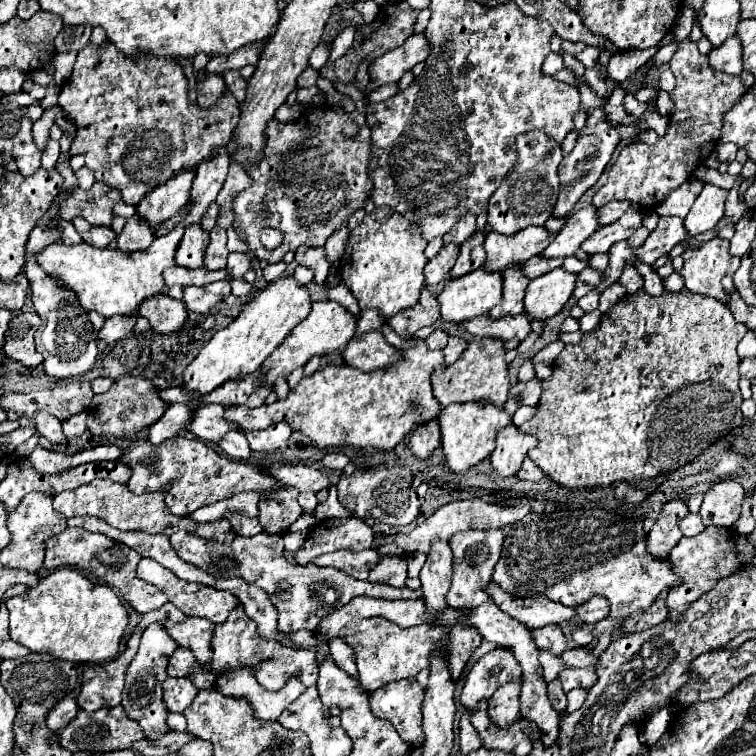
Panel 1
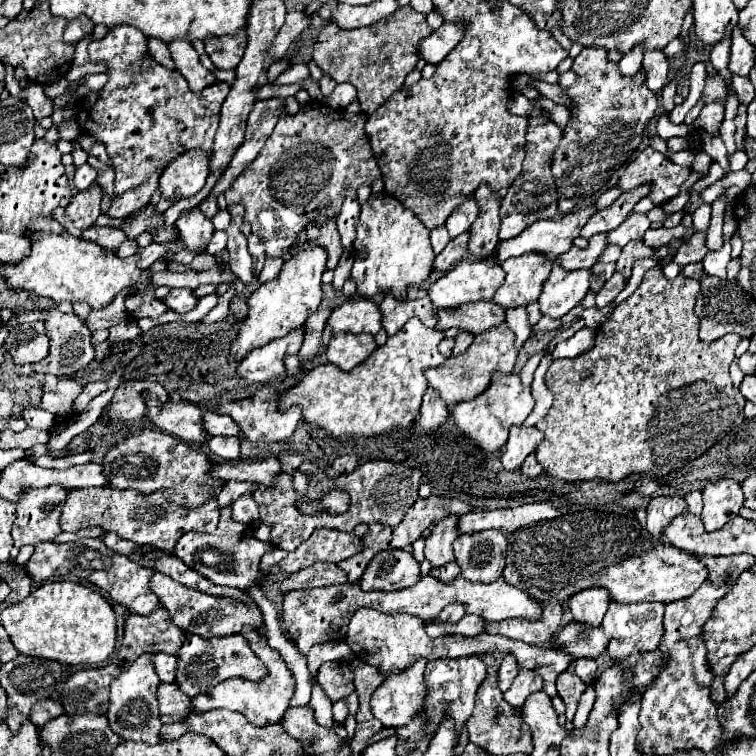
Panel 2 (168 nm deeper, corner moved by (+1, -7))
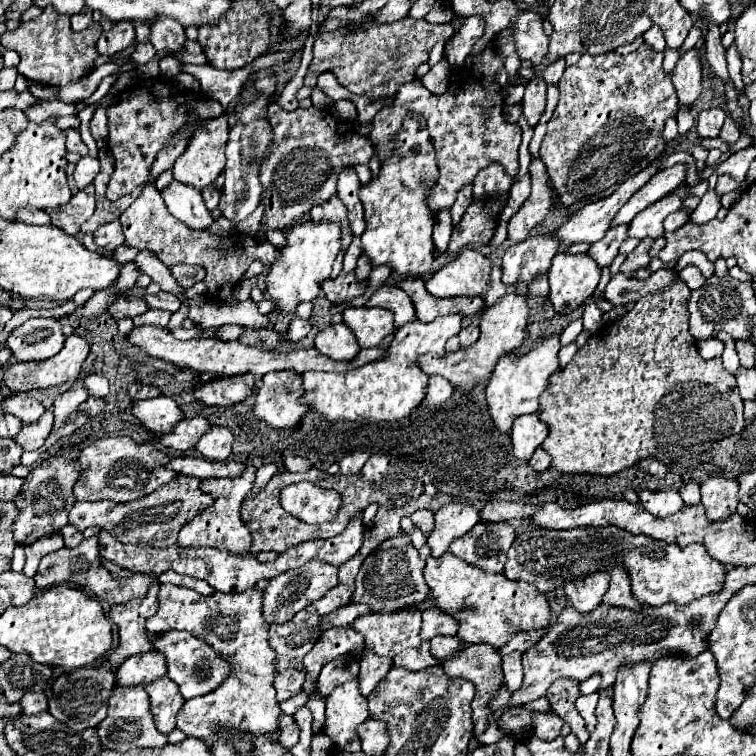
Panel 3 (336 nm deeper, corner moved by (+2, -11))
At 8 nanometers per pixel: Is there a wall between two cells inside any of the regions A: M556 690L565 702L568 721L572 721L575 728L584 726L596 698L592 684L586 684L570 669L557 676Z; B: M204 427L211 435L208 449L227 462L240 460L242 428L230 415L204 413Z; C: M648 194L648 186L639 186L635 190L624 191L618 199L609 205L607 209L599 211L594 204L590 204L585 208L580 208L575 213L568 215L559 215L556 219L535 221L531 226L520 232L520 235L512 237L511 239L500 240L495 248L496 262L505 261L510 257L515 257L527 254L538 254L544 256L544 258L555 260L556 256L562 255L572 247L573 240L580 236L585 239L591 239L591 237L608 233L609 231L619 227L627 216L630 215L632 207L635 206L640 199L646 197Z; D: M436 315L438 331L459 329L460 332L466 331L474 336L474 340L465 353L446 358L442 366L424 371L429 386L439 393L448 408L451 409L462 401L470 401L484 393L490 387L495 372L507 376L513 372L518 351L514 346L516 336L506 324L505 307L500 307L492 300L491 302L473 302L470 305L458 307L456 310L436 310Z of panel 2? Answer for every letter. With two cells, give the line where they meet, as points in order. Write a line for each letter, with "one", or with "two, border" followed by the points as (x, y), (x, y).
A: two, border (588, 684), (580, 694), (572, 720)
B: two, border (212, 436), (239, 435), (241, 437)
C: two, border (598, 210), (583, 224), (579, 230), (579, 235)
D: two, border (505, 323), (503, 322), (492, 329), (474, 336)

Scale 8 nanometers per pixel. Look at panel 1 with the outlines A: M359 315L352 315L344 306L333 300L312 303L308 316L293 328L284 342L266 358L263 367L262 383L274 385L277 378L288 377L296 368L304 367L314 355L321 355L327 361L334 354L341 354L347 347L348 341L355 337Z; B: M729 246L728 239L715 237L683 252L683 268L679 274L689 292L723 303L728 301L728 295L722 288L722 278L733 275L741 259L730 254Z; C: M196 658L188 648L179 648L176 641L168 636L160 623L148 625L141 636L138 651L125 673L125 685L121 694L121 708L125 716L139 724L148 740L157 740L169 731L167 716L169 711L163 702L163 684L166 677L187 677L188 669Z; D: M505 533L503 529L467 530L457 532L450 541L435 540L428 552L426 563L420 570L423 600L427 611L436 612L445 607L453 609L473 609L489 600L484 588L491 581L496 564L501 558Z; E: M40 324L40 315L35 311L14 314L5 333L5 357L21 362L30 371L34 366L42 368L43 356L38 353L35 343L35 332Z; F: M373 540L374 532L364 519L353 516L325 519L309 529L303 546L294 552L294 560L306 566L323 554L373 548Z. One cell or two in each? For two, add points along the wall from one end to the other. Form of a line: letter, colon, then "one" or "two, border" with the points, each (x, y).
A: one
B: one
C: two, border (178, 647), (168, 657), (165, 668), (165, 673), (168, 676)
D: two, border (449, 541), (452, 552), (452, 574), (445, 596), (447, 606)
E: one
F: one

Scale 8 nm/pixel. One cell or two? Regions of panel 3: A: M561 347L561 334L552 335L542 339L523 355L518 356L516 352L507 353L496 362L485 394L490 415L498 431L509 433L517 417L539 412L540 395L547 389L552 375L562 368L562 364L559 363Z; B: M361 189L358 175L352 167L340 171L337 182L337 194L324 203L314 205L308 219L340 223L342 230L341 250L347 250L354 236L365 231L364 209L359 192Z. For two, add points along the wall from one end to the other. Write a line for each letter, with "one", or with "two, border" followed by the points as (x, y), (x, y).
A: one
B: two, border (336, 194), (341, 198), (347, 209), (347, 218), (354, 235)

